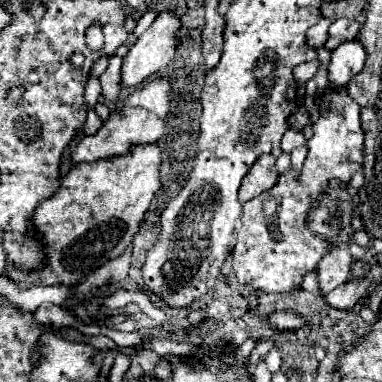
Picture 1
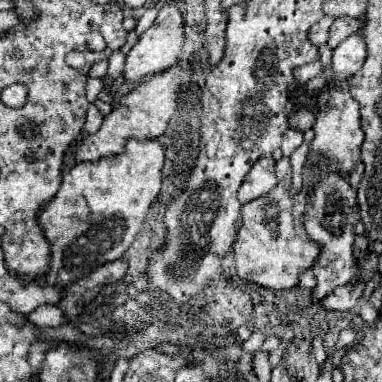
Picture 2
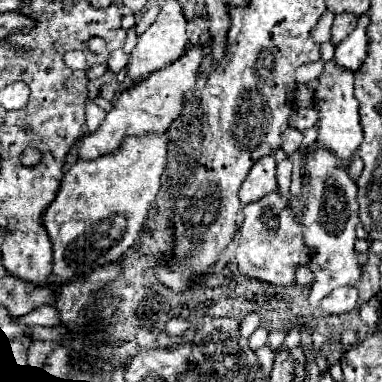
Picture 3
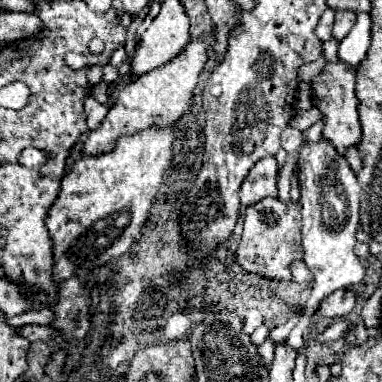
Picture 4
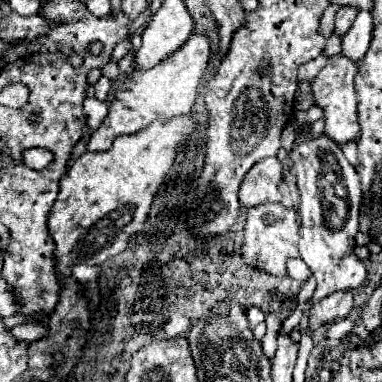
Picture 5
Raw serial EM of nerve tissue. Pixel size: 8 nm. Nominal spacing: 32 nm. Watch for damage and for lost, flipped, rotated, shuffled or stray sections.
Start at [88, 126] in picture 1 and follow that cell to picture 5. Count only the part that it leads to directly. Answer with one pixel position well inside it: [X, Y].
[97, 112]

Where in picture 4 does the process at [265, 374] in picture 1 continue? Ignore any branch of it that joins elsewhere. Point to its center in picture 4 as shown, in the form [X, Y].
[267, 351]

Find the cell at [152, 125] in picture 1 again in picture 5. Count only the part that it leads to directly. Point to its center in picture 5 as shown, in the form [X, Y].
[168, 90]

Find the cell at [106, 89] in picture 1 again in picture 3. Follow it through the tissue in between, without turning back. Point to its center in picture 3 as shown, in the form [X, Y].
[119, 59]

